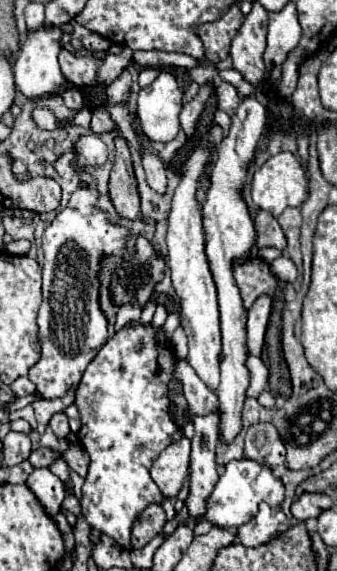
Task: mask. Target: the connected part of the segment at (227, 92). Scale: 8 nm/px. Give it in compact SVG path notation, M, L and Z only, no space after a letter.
M222 81L222 83L216 87L216 93L218 93L218 107L220 107L222 111L226 111L228 115L234 115L236 107L240 105L238 91L236 91L230 83Z

